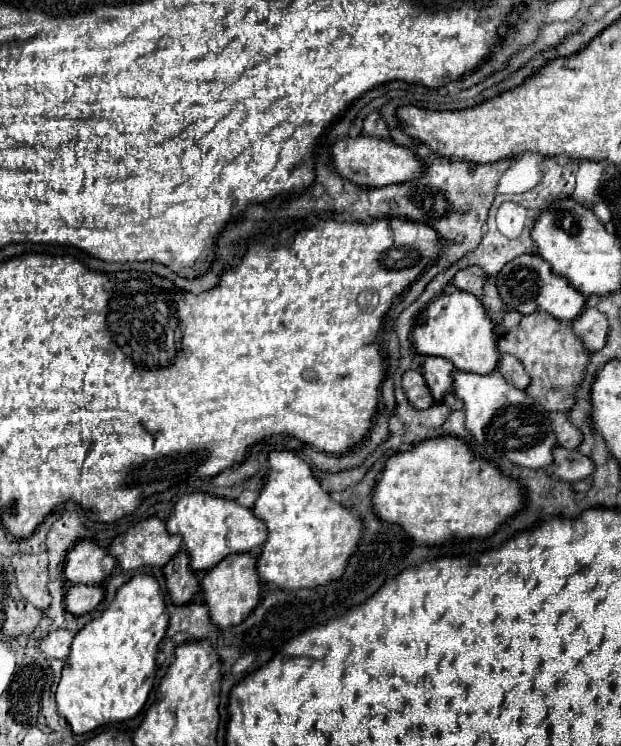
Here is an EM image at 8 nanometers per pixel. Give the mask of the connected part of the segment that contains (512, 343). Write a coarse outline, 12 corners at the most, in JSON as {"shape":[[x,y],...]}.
{"shape":[[504,312],[500,352],[528,372],[526,396],[566,412],[588,352],[568,322]]}

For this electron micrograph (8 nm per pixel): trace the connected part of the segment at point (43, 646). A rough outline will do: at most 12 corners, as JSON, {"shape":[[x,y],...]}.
{"shape":[[68,630],[50,632],[40,640],[46,658],[64,660],[74,634]]}

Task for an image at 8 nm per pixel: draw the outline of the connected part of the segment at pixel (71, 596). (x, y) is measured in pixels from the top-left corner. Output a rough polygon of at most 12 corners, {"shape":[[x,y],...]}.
{"shape":[[76,584],[66,594],[66,612],[92,612],[102,586]]}

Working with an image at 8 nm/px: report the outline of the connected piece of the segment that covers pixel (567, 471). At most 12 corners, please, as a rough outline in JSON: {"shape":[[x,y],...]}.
{"shape":[[556,446],[552,478],[576,482],[594,464],[576,450]]}

